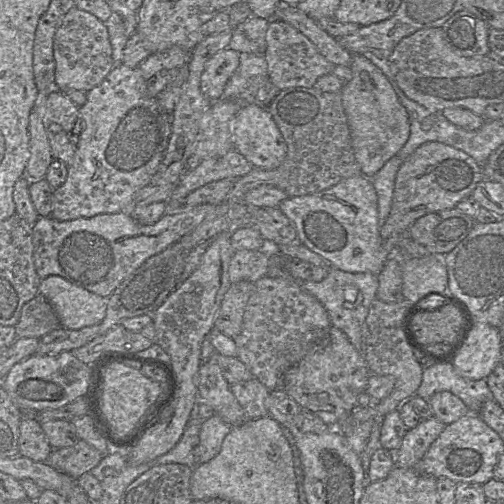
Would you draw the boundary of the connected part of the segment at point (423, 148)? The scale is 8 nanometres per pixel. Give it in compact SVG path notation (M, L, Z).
M437 141L420 145L397 171L391 210L384 225L380 227L382 248L389 255L397 253L400 240L409 237L409 228L418 218L455 208L460 201L471 197L472 191L483 179L482 167L465 152Z

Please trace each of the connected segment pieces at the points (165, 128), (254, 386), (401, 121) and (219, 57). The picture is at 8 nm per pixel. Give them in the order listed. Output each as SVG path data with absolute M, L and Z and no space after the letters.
M116 64L104 80L86 92L86 102L79 107L81 131L76 150L67 165L65 182L53 191L50 217L58 221L90 218L98 214L130 211L137 193L150 184L159 169L171 134L172 114L160 107L157 98L147 95L141 70Z
M257 378L231 385L231 391L249 419L265 417L268 414L267 399L270 390Z
M352 54L351 80L340 91L343 109L351 134L355 159L361 173L371 178L407 142L410 123L406 109L386 75L362 54Z
M225 48L206 62L200 78L200 89L211 102L221 99L226 83L239 66L239 57L239 52Z

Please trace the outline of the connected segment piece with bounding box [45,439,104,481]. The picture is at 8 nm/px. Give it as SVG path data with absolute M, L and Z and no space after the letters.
M79 439L74 446L53 449L45 463L78 481L81 476L95 468L103 457L96 448Z

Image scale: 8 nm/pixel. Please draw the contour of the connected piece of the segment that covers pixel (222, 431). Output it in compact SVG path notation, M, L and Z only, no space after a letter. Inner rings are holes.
M217 414L201 424L198 464L212 460L221 450L222 443L232 427L225 423Z

